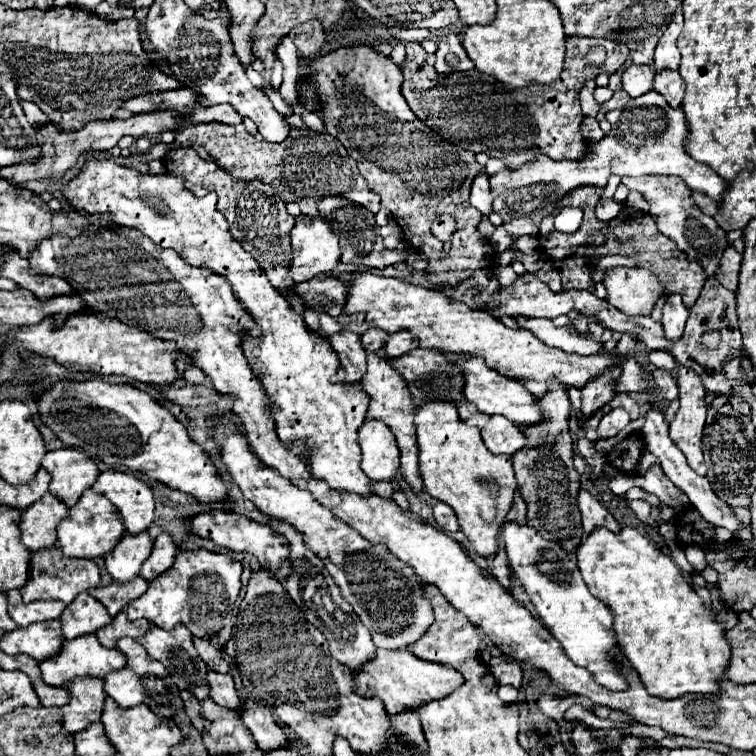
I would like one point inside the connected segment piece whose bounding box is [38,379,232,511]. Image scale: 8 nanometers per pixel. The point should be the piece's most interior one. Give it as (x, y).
(118, 424)

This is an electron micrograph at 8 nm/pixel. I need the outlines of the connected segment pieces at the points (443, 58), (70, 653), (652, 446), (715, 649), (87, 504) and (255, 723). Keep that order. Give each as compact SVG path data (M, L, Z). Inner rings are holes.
M448 35L438 43L436 51L436 71L438 75L448 75L456 71L468 71L474 69L474 63L468 59L466 49L462 47L462 41L458 35Z
M94 635L76 637L72 641L64 639L64 649L60 649L56 657L48 657L40 661L42 679L54 687L64 687L70 679L76 679L76 677L106 677L108 673L120 671L124 667L126 667L126 657L118 649L102 647Z
M654 409L648 411L646 423L644 423L644 427L642 427L642 437L644 437L644 441L646 441L646 449L648 449L650 453L654 453L654 455L660 459L660 465L662 465L664 473L668 475L668 479L670 479L678 489L682 489L682 491L688 495L690 503L698 509L698 513L704 517L704 521L712 523L714 527L724 527L724 529L728 529L730 533L734 533L734 531L738 531L738 529L744 527L744 523L732 513L732 507L728 507L724 501L720 501L720 499L716 497L716 493L712 491L710 481L708 481L706 477L694 473L694 471L688 467L684 453L682 453L682 451L672 443L672 439L670 439L670 435L668 435L668 425L666 425L664 415L662 415L660 411L654 411Z
M624 527L618 535L608 529L596 529L576 551L578 569L588 585L590 593L598 597L610 611L614 611L614 631L622 655L638 671L648 693L662 699L676 699L686 693L718 695L720 679L730 665L730 645L726 639L726 627L716 619L712 609L704 607L704 601L694 593L692 585L684 579L678 565L664 555L648 535L632 527Z
M86 489L78 501L78 505L68 509L68 515L58 525L58 543L66 557L100 557L106 555L122 537L124 523L120 513L116 513L114 505L106 499L94 493L92 489Z
M242 699L240 717L264 753L288 745L284 731L272 721L272 711L266 705L252 699Z

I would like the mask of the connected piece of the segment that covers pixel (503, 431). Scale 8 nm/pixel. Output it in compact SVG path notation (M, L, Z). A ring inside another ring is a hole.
M490 417L488 425L482 429L482 439L492 453L520 451L526 445L522 429L506 417Z

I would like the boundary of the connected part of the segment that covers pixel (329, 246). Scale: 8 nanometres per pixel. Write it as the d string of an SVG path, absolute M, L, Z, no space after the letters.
M298 217L290 239L294 251L290 275L294 283L330 275L340 261L342 251L338 237L322 217Z

